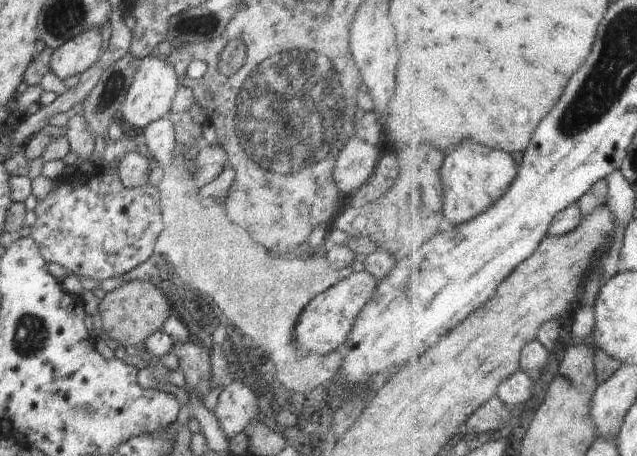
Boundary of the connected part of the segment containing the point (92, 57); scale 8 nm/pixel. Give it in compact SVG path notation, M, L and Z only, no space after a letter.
M88 29L79 33L55 49L51 55L49 71L62 81L80 75L101 58L100 47L101 30Z

